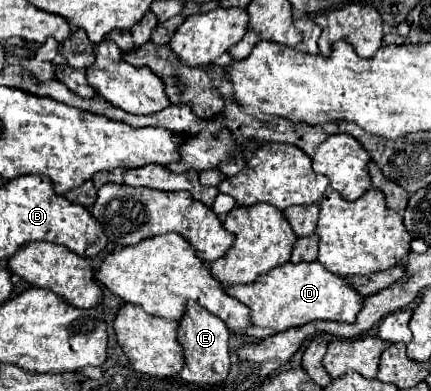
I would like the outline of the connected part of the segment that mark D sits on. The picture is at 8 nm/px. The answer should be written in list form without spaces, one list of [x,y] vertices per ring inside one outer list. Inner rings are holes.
[[[287,262],[251,284],[239,284],[225,288],[227,294],[243,302],[251,310],[251,322],[255,326],[273,328],[277,332],[293,326],[303,326],[313,320],[335,320],[353,324],[365,298],[343,276],[331,274],[321,262]]]

